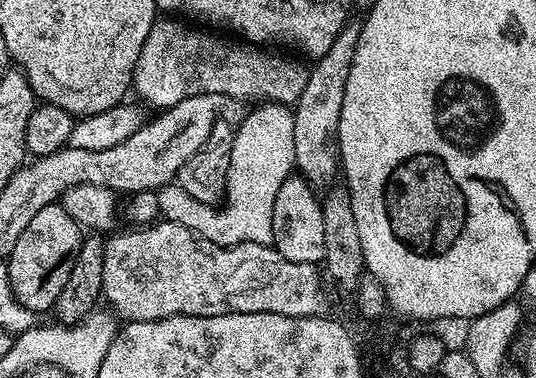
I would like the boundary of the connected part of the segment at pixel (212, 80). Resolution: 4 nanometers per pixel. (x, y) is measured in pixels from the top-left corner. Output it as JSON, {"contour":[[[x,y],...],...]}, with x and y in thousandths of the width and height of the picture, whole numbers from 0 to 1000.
{"contour":[[[289,50],[261,132],[246,233],[274,265],[265,262],[274,278],[289,275],[289,288],[308,291],[366,249],[418,249],[442,254],[459,270],[466,270],[472,254],[489,254],[481,259],[496,270],[547,280],[556,272],[560,249],[567,249],[578,180],[563,172],[562,156],[532,159],[526,148],[509,148],[504,140],[509,135],[491,132],[465,111],[435,116],[429,106],[368,85],[332,53],[338,50]]]}

